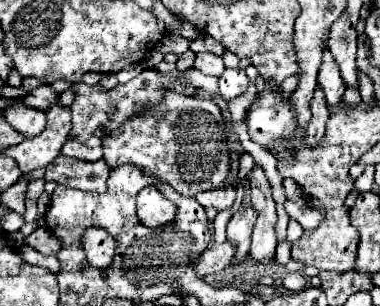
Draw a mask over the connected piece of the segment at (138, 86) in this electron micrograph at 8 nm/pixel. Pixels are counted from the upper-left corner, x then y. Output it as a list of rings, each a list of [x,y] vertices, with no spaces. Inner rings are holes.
[[[154,69],[142,71],[136,79],[132,79],[126,85],[116,85],[114,89],[106,91],[100,85],[72,85],[70,89],[74,91],[74,103],[70,107],[72,111],[72,131],[68,135],[66,145],[62,147],[64,157],[74,157],[82,161],[98,161],[102,159],[102,137],[108,135],[110,131],[118,129],[130,115],[146,111],[152,105],[158,105],[162,97],[168,93],[164,85],[172,83],[172,75],[162,75]]]

